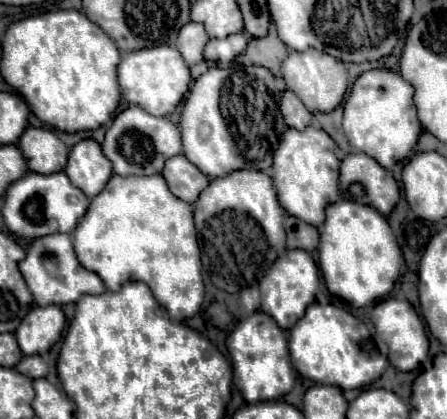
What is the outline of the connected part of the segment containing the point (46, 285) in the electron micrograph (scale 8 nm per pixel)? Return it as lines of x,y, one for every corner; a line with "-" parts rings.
57,233
31,241
27,257
19,263
19,269
25,277
29,291
35,297
35,305
67,305
67,303
77,303
79,295
105,293
103,279
97,273
81,267
81,263
77,261
69,235

